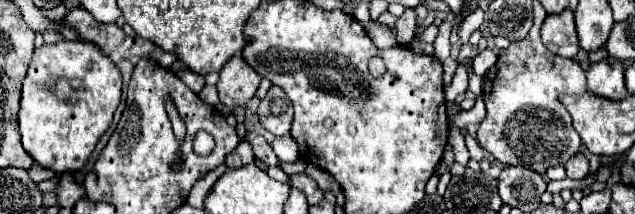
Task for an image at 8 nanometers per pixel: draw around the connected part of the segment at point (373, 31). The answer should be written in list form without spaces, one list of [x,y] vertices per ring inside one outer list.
[[[370,20],[364,26],[364,30],[372,38],[376,48],[392,48],[392,46],[396,46],[396,32],[394,32],[394,28],[390,28],[386,24],[380,24],[376,20]]]

